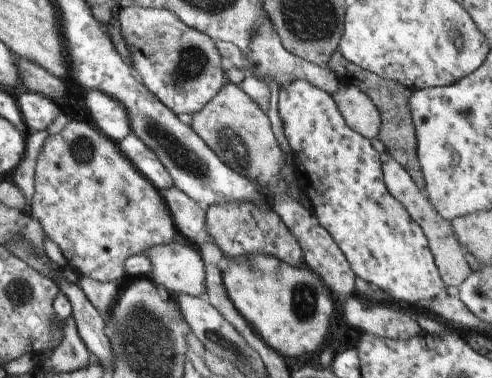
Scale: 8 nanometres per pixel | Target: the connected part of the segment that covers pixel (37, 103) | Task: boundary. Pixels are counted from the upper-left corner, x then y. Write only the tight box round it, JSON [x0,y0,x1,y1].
[16,92,57,132]

